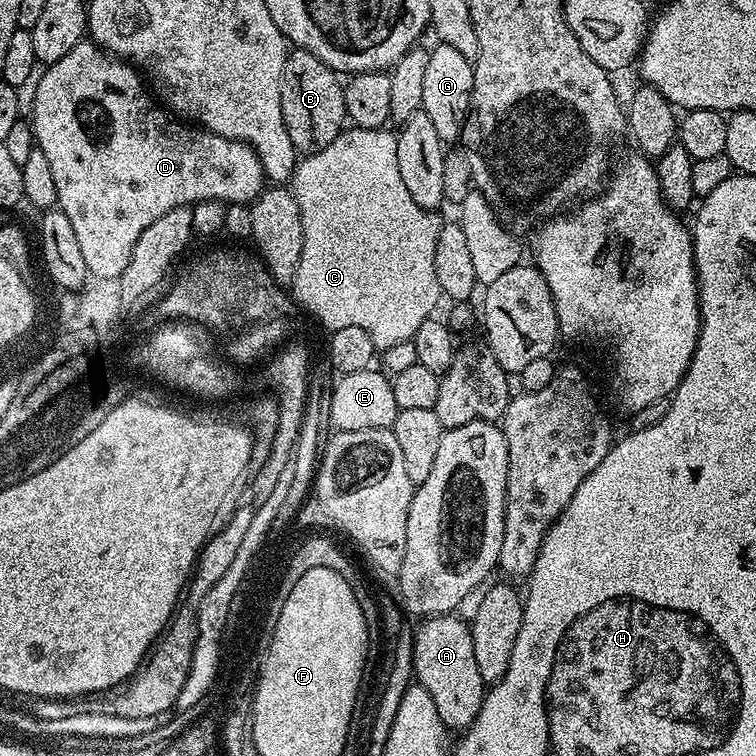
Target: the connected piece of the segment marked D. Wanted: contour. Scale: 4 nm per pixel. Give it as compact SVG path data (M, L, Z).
M88 38L80 40L78 46L74 46L74 50L70 50L70 54L66 54L66 58L47 65L34 97L30 123L32 133L36 136L36 147L42 150L42 154L46 154L46 159L50 162L50 170L54 173L54 187L58 189L56 199L58 208L66 214L71 225L74 226L75 237L78 238L78 246L82 250L82 258L86 261L89 273L100 282L119 281L122 270L126 270L126 262L130 262L130 254L134 254L134 242L138 242L138 236L142 234L142 230L146 230L146 226L151 226L158 218L162 218L162 214L170 214L170 210L187 208L203 200L221 200L225 206L230 204L251 205L252 201L266 187L264 167L251 146L237 140L227 140L218 134L206 131L205 128L193 126L191 123L181 122L175 115L169 114L163 107L157 106L154 100L154 105L152 105L151 99L153 100L153 97L150 95L141 73L133 65L113 56L110 52L105 52L103 48L99 48Z

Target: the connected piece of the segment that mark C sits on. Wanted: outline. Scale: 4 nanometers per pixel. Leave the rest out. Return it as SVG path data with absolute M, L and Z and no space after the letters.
M345 127L343 132L326 146L317 152L309 152L297 163L292 171L290 191L298 202L298 214L302 214L302 262L298 262L298 274L290 285L291 295L295 303L301 309L304 308L316 320L321 320L328 330L335 330L342 326L362 326L366 334L374 342L377 350L387 350L390 346L398 346L398 342L411 340L412 335L433 315L436 303L442 300L437 275L434 272L434 248L437 245L438 234L442 225L441 218L436 217L435 211L418 206L414 198L406 191L406 185L402 183L402 170L398 170L398 142L396 132L387 127L383 128L357 128Z

